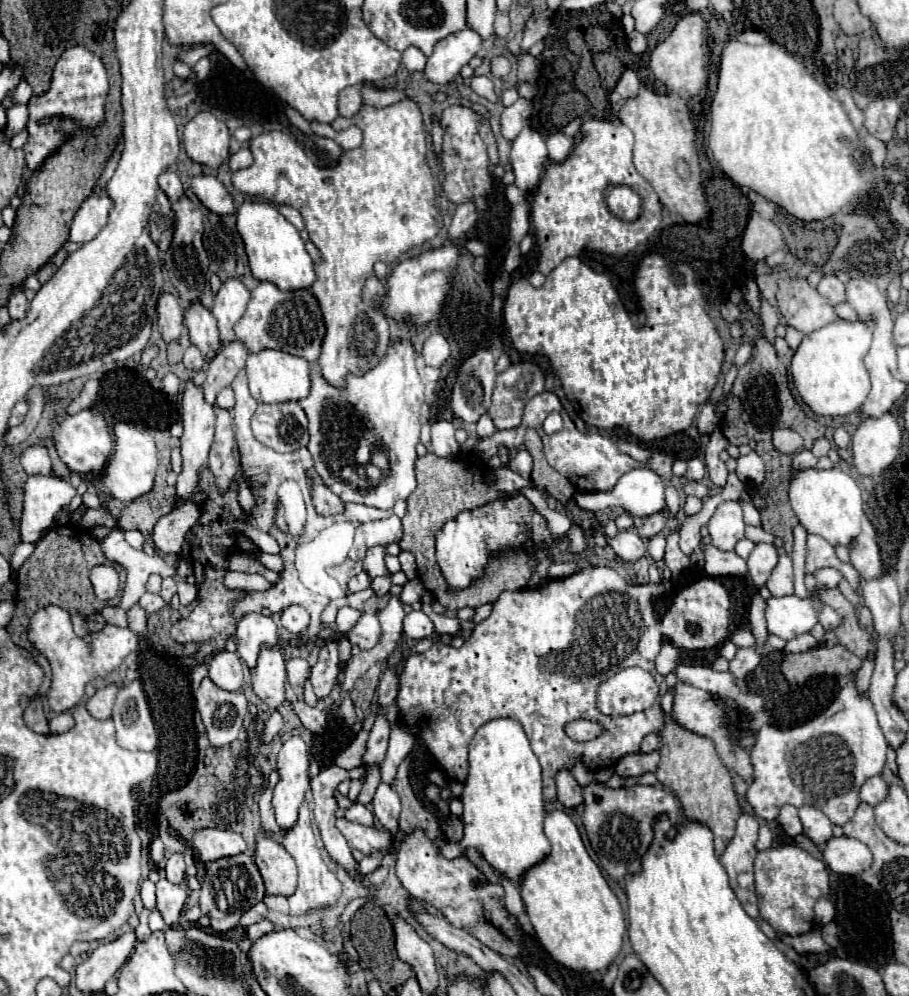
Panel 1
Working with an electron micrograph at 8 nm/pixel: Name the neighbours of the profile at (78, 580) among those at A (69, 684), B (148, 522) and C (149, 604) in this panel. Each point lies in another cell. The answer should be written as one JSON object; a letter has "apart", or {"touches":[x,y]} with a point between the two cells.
{"A":{"touches":[34,613]},"B":"apart","C":"apart"}

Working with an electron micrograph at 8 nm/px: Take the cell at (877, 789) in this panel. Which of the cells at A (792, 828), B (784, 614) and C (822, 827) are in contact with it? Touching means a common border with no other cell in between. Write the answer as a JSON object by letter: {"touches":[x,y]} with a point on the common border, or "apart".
{"A":"apart","B":"apart","C":"apart"}

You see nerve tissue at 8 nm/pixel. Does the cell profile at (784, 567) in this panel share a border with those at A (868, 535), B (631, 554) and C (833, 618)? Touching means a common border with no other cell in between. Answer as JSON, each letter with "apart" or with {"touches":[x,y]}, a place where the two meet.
{"A":"apart","B":"apart","C":"apart"}

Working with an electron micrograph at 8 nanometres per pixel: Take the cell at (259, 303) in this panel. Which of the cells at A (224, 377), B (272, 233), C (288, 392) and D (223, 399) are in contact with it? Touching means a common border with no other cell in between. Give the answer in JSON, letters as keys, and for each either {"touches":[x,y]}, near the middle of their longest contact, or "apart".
{"A":{"touches":[244,344]},"B":{"touches":[283,289]},"C":{"touches":[286,353]},"D":"apart"}

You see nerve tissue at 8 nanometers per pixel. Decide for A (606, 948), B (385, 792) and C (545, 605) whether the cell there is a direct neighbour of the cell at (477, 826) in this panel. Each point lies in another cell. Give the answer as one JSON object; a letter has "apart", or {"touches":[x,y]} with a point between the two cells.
{"A":{"touches":[549,847]},"B":"apart","C":{"touches":[528,739]}}

